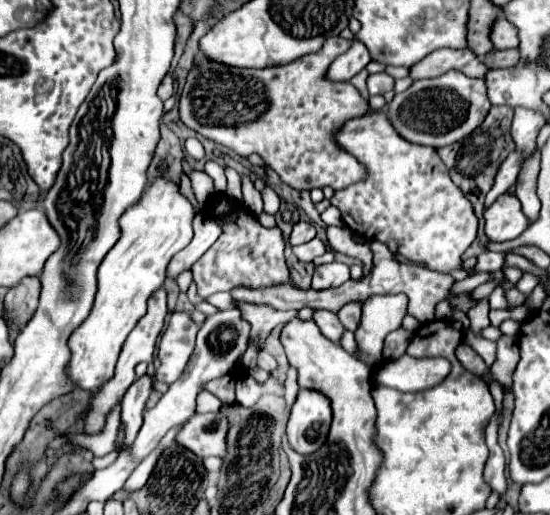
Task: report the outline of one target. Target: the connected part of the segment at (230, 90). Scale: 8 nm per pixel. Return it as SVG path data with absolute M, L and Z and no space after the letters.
M335 35L329 37L317 53L307 53L287 65L265 69L233 71L227 65L215 65L213 61L201 57L197 65L191 69L179 99L181 121L205 139L211 139L235 151L237 155L245 157L257 153L267 167L271 167L289 187L297 191L325 185L331 185L333 189L343 189L353 181L361 181L361 177L365 177L365 169L361 169L361 165L357 165L357 161L345 149L341 149L341 145L335 141L335 133L345 125L347 119L363 117L371 107L351 83L331 83L323 77L329 63L337 55L345 53L351 45L351 39Z

